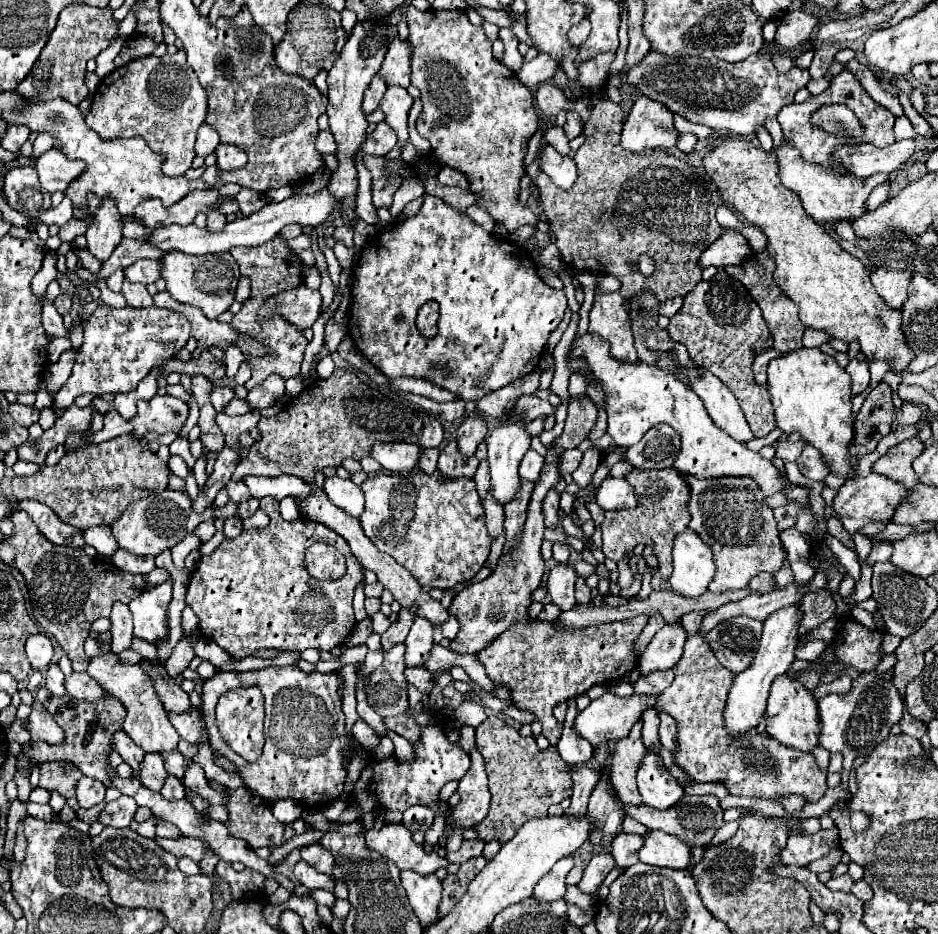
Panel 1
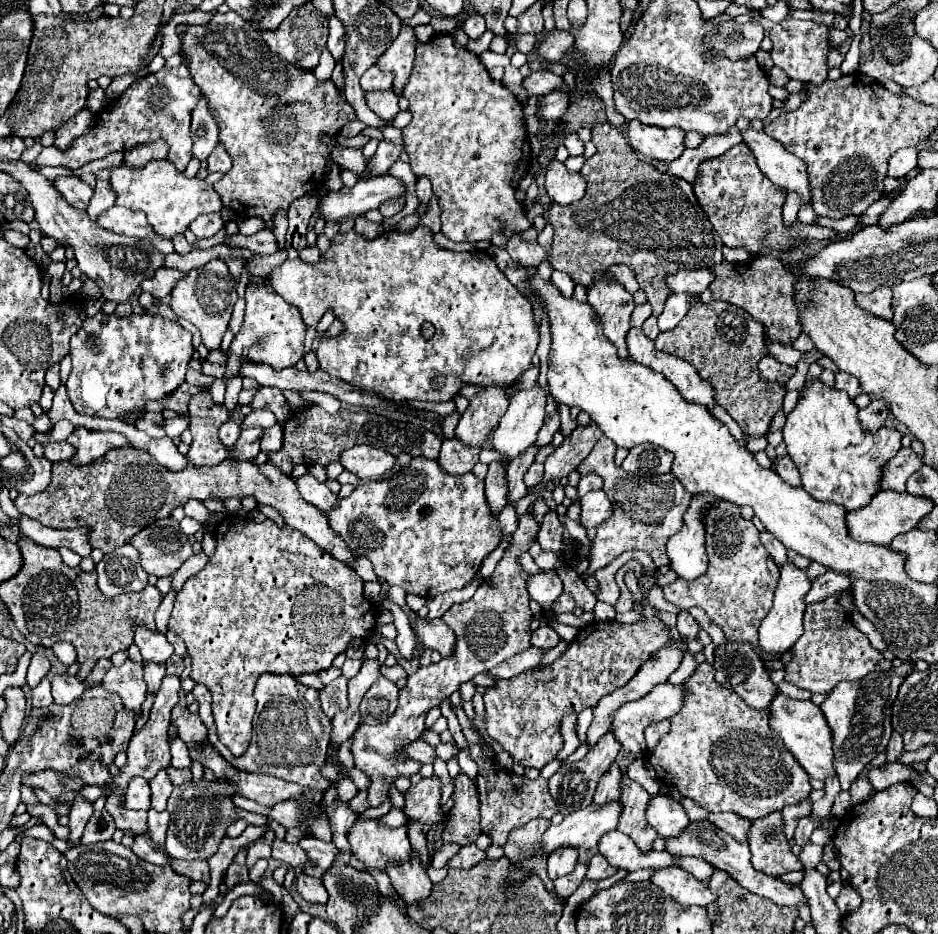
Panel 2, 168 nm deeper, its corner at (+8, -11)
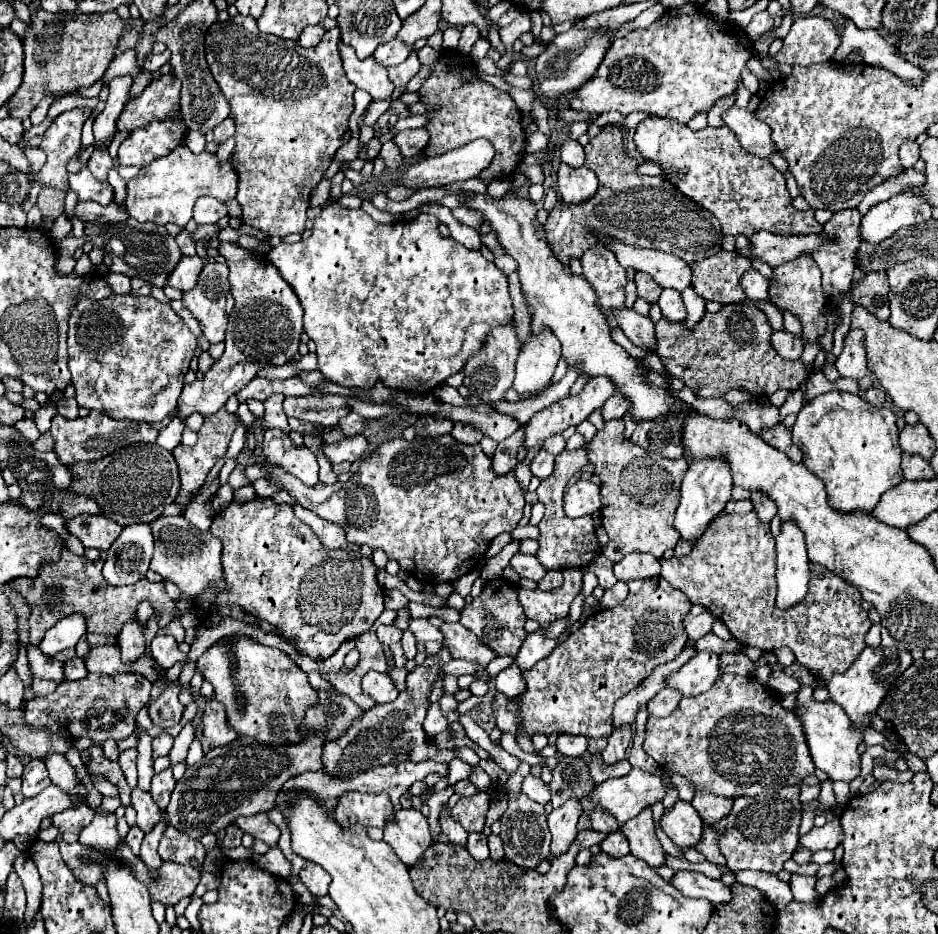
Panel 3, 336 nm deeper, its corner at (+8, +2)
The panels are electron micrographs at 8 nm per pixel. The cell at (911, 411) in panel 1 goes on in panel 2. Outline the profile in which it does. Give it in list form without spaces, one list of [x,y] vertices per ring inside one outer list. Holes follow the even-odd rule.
[[[820,378],[806,380],[806,384],[798,390],[798,402],[794,410],[786,414],[782,436],[790,458],[794,460],[794,464],[802,474],[804,490],[816,500],[840,504],[846,510],[858,510],[866,506],[870,498],[880,490],[878,482],[882,476],[882,466],[900,450],[900,438],[902,438],[902,434],[894,428],[880,428],[876,434],[860,430],[856,404],[848,398],[848,394],[826,386]]]

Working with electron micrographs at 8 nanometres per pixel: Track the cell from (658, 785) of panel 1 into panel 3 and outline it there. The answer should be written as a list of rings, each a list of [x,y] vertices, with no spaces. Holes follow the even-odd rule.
[[[678,801],[672,809],[668,809],[662,815],[660,825],[664,833],[674,841],[674,845],[680,849],[688,849],[700,843],[702,819],[696,813],[696,809],[686,801]]]

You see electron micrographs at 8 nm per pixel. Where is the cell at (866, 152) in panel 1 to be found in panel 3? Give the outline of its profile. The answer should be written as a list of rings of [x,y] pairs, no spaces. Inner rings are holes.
[[[906,141],[906,143],[900,147],[900,161],[902,161],[902,167],[904,167],[904,169],[910,169],[910,167],[916,165],[918,159],[920,159],[918,143],[916,143],[916,141]]]

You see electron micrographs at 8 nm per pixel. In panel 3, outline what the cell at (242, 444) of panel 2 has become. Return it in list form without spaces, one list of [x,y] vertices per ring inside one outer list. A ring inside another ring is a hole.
[[[274,393],[272,397],[268,397],[264,401],[264,407],[266,407],[266,415],[264,415],[264,427],[266,429],[272,429],[272,427],[278,427],[282,429],[284,433],[290,433],[290,427],[288,427],[288,421],[286,421],[286,415],[284,415],[284,409],[282,409],[282,401],[284,401],[286,395],[282,393]]]

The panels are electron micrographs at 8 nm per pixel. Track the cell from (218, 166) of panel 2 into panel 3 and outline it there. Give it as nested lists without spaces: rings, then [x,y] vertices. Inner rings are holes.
[[[228,117],[226,121],[222,121],[220,125],[214,127],[214,141],[218,141],[218,143],[230,139],[232,135],[234,135],[234,119],[232,117]]]

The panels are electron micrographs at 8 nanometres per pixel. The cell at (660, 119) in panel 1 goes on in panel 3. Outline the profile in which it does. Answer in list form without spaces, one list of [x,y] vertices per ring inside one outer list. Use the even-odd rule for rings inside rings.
[[[648,117],[638,125],[634,143],[646,161],[654,161],[662,167],[662,175],[670,185],[720,221],[724,235],[742,233],[750,237],[762,229],[778,235],[822,233],[822,225],[814,219],[812,209],[796,211],[792,207],[792,197],[782,173],[774,169],[768,159],[744,151],[728,127],[692,131],[678,121]]]

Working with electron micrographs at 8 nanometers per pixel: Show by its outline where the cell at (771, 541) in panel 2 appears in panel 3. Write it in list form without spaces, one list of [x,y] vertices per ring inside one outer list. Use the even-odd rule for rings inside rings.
[[[752,493],[750,495],[752,503],[754,503],[754,509],[758,511],[758,517],[766,523],[770,523],[770,519],[776,515],[776,503],[770,499],[770,497],[764,497],[764,493]]]

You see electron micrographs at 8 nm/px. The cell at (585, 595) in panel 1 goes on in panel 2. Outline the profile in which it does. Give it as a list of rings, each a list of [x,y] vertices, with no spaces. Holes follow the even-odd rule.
[[[562,592],[560,598],[554,602],[552,610],[554,610],[556,614],[566,614],[566,612],[572,612],[574,606],[576,606],[576,604],[574,604],[574,598],[572,598],[568,592]]]

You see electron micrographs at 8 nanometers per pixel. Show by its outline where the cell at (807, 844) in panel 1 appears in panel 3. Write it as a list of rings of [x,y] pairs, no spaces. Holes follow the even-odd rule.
[[[784,787],[776,793],[760,793],[756,797],[736,797],[732,811],[712,827],[720,833],[720,853],[732,871],[768,871],[778,875],[782,865],[798,847],[798,827],[801,822],[800,787]]]

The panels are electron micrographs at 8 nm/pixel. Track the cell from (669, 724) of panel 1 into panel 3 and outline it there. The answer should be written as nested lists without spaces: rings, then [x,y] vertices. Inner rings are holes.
[[[662,689],[648,703],[648,713],[654,715],[654,717],[666,717],[666,715],[670,715],[676,709],[680,699],[682,699],[682,693],[676,693],[676,689]]]

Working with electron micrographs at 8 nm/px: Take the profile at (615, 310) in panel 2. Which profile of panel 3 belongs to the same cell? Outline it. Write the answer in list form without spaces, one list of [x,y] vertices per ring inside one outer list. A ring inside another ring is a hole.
[[[592,247],[580,257],[584,277],[594,287],[598,299],[596,305],[604,309],[604,315],[608,317],[608,325],[616,327],[616,317],[612,315],[612,309],[624,307],[624,287],[626,287],[626,271],[616,261],[614,253],[606,247]]]

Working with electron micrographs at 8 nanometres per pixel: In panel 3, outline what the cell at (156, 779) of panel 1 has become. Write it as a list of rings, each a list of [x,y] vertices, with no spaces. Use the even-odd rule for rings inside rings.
[[[168,767],[166,771],[154,775],[150,795],[152,795],[152,799],[156,801],[156,805],[158,805],[160,809],[166,809],[166,807],[168,807],[170,793],[172,793],[174,785],[176,785],[176,781],[174,781],[174,777],[172,777],[172,769],[170,769],[170,767]]]

